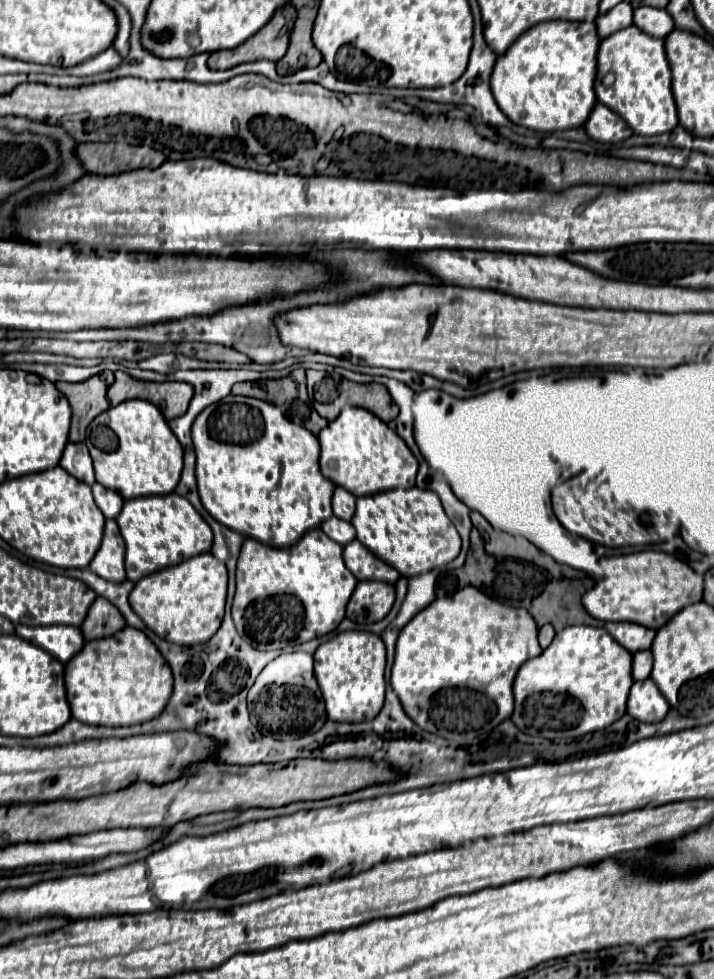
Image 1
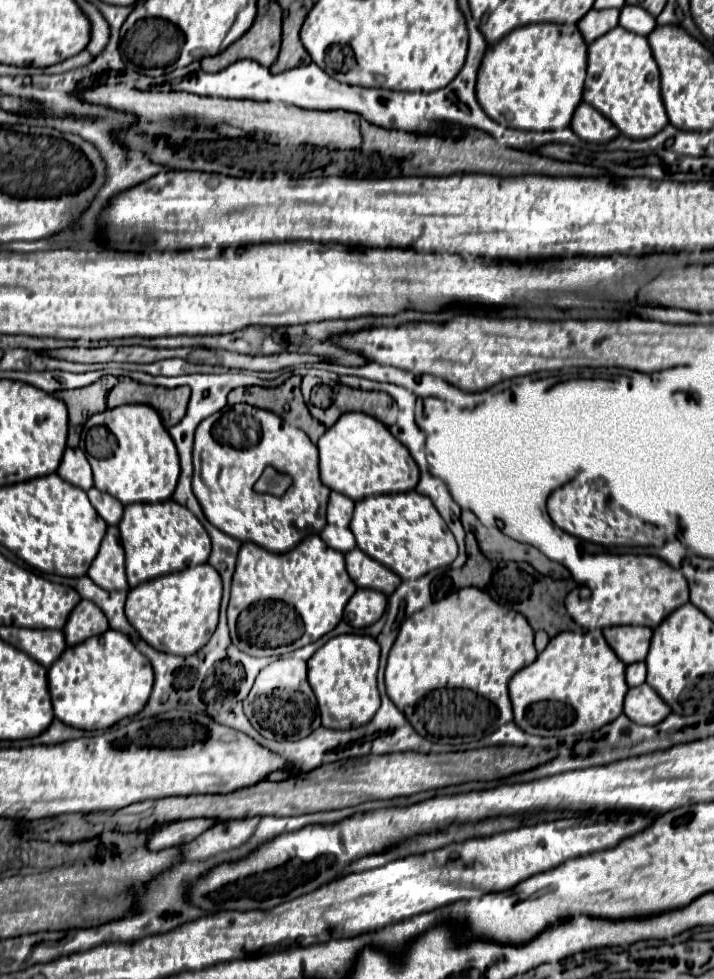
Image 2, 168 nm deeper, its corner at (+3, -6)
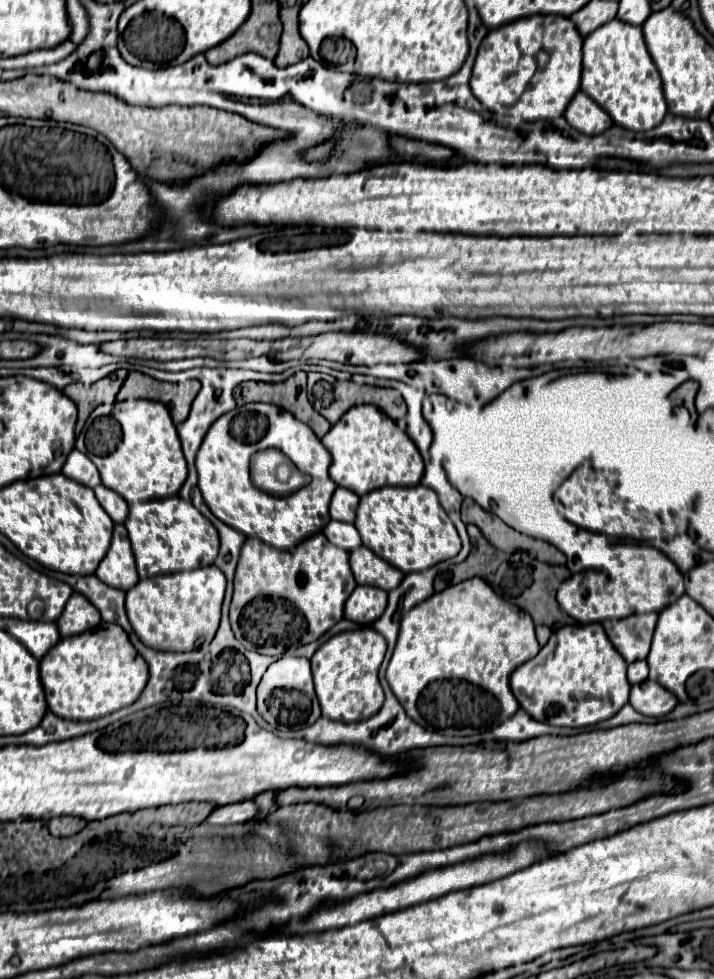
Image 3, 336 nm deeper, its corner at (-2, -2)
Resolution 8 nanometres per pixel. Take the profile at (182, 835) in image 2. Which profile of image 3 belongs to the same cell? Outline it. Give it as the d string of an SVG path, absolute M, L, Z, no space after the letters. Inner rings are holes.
M246 800L240 804L226 804L216 808L210 816L208 822L214 826L228 826L228 824L246 824L254 816L258 816L260 808L254 804L254 800Z

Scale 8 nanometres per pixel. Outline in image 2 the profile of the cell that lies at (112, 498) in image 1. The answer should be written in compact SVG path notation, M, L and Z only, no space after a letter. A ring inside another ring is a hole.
M97 488L89 490L89 500L93 504L93 508L99 512L99 516L107 522L107 524L119 524L121 516L123 516L123 504L119 500L115 500L109 494L99 492Z

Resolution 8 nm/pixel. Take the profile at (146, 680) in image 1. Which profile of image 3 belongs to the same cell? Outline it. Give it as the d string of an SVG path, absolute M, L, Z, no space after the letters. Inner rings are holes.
M100 624L78 636L60 640L40 660L40 682L48 710L68 720L96 720L136 700L148 682L148 666L132 648L118 624Z

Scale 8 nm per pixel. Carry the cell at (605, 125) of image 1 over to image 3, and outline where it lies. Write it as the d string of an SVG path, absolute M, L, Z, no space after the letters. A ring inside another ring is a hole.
M578 90L570 100L568 108L564 110L564 118L568 120L568 124L572 124L572 128L590 136L604 132L604 128L610 128L614 124L612 118L582 90Z

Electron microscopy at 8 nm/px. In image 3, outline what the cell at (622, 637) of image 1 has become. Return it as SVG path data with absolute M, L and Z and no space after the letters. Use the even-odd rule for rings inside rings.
M648 612L648 614L632 614L620 620L604 620L602 626L612 646L630 664L636 660L644 660L648 656L656 620L658 614Z

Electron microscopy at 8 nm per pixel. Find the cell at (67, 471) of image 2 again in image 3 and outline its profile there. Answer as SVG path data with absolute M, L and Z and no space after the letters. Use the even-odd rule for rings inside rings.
M72 450L68 454L68 460L62 468L62 474L84 484L84 486L88 486L88 488L94 488L100 484L100 474L98 474L96 466L88 460L88 456L84 456L78 450Z

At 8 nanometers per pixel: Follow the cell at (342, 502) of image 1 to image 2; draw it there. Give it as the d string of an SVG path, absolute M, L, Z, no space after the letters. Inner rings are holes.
M331 492L329 504L327 504L327 522L335 526L349 526L353 516L355 502L339 492Z

